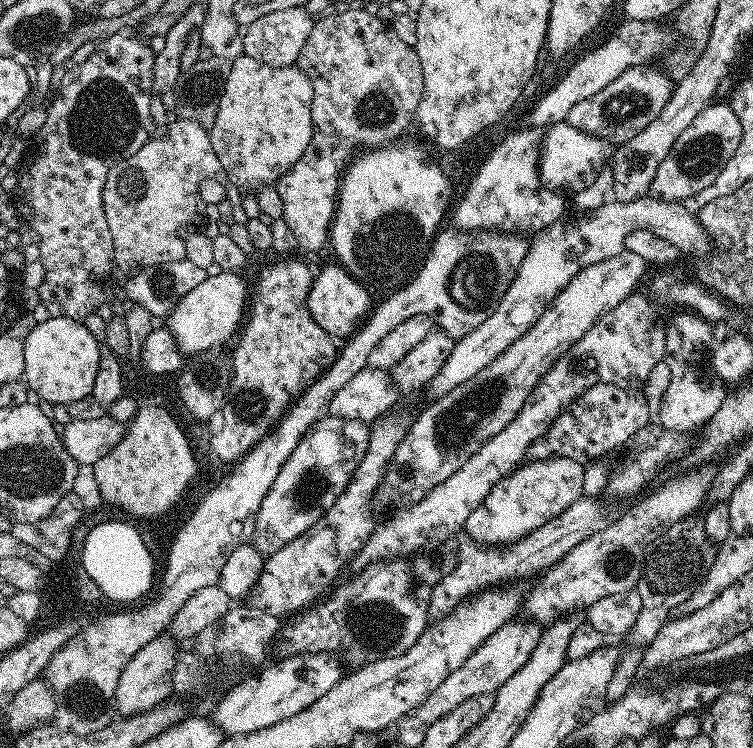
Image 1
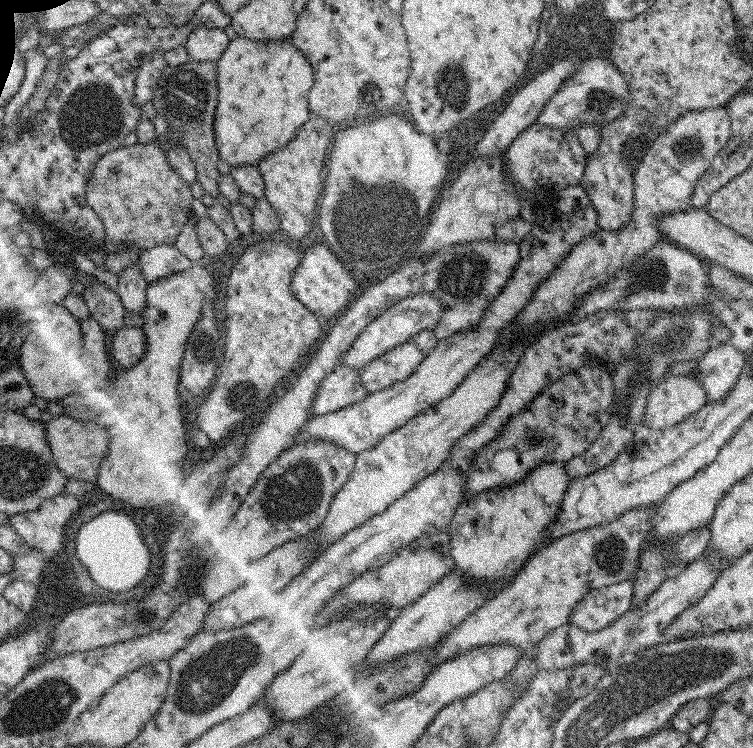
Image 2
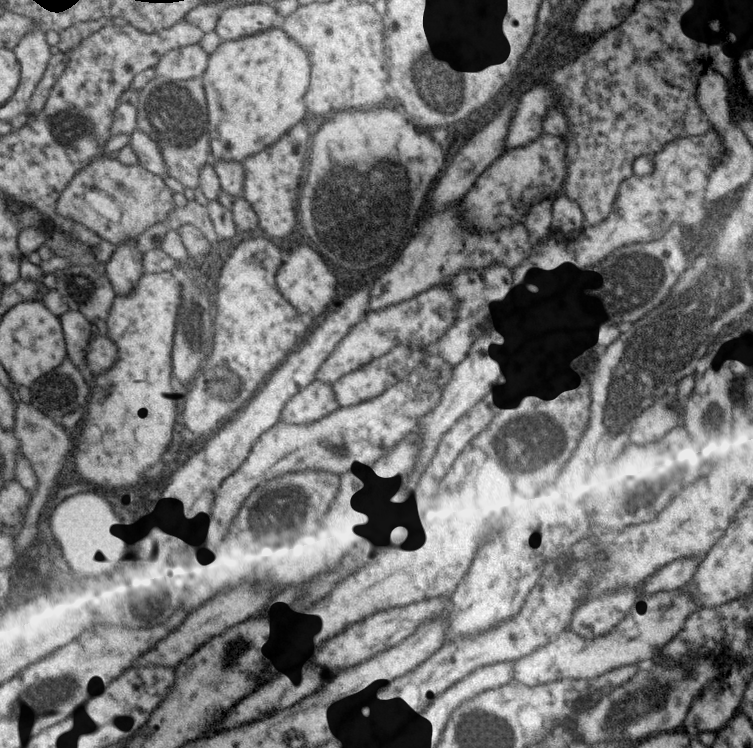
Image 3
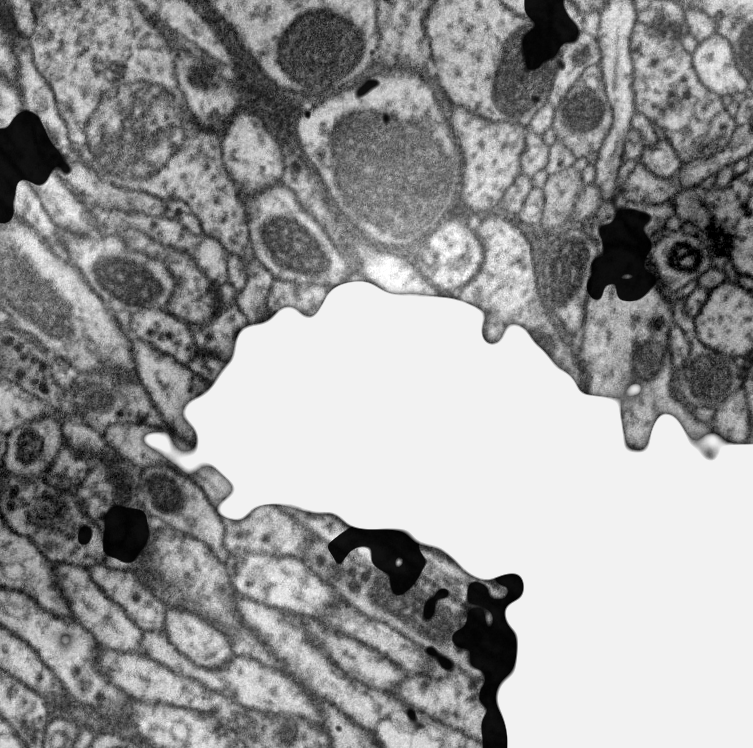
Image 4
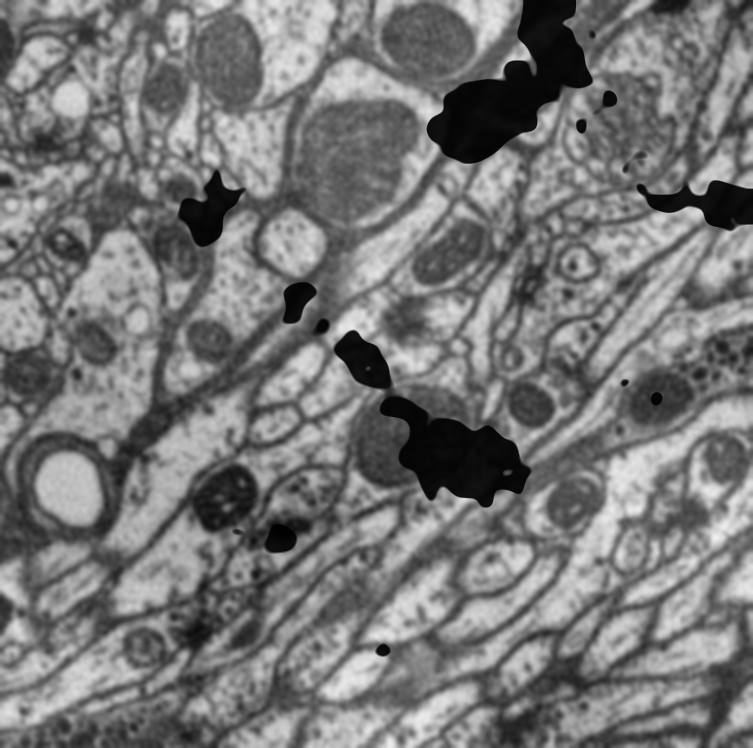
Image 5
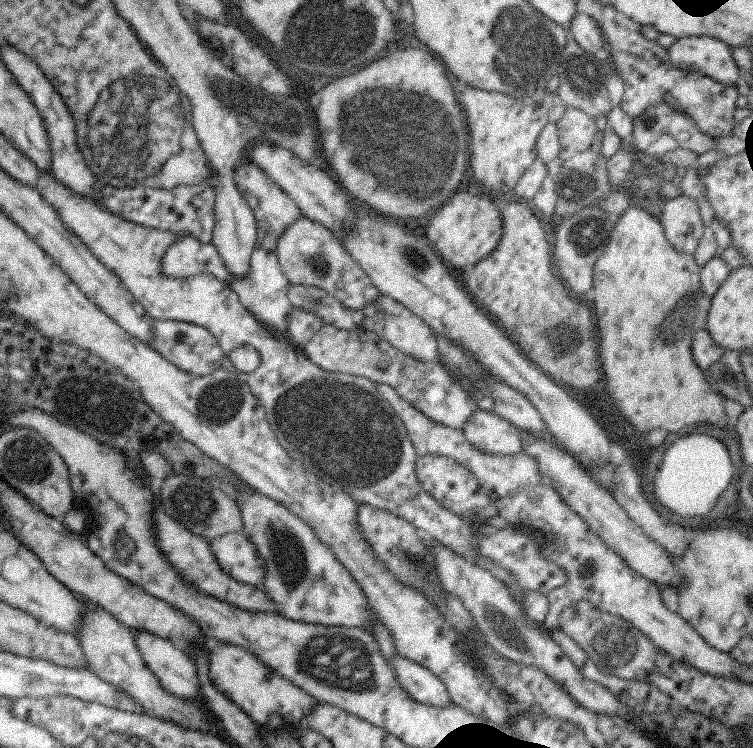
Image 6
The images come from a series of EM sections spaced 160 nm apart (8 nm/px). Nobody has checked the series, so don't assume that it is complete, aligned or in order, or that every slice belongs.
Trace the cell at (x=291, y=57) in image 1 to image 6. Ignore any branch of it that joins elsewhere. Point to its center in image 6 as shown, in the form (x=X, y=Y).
(x=552, y=2)

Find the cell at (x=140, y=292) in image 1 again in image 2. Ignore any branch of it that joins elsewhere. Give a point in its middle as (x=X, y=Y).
(x=161, y=261)

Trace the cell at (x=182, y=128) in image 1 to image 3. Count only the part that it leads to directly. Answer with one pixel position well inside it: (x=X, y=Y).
(x=117, y=202)

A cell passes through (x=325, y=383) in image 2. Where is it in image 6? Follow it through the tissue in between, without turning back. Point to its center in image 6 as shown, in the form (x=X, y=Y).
(x=488, y=432)

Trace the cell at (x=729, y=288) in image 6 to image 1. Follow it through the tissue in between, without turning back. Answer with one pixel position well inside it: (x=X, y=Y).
(x=61, y=357)

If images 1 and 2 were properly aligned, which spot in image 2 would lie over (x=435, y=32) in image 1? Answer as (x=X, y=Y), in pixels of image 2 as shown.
(x=430, y=25)

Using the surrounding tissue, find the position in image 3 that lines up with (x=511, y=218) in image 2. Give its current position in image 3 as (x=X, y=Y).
(x=504, y=228)

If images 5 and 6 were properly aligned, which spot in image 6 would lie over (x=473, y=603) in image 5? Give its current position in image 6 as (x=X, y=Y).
(x=279, y=603)

